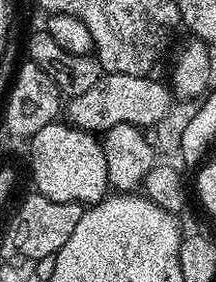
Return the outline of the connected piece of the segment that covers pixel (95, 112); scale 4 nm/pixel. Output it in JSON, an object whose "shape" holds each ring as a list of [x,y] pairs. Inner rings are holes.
{"shape":[[[103,74],[91,90],[72,97],[67,104],[67,120],[75,128],[84,132],[104,134],[111,126],[130,124],[142,130],[149,130],[169,112],[175,103],[175,97],[168,83],[160,84],[149,76],[132,76],[131,74]],[[69,112],[69,116],[68,116]]]}

